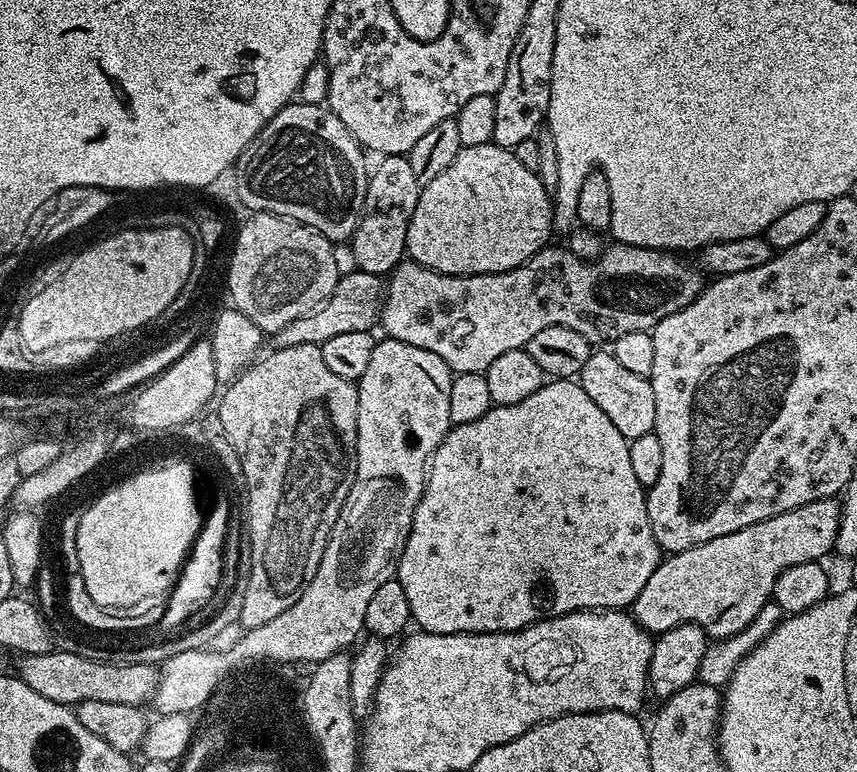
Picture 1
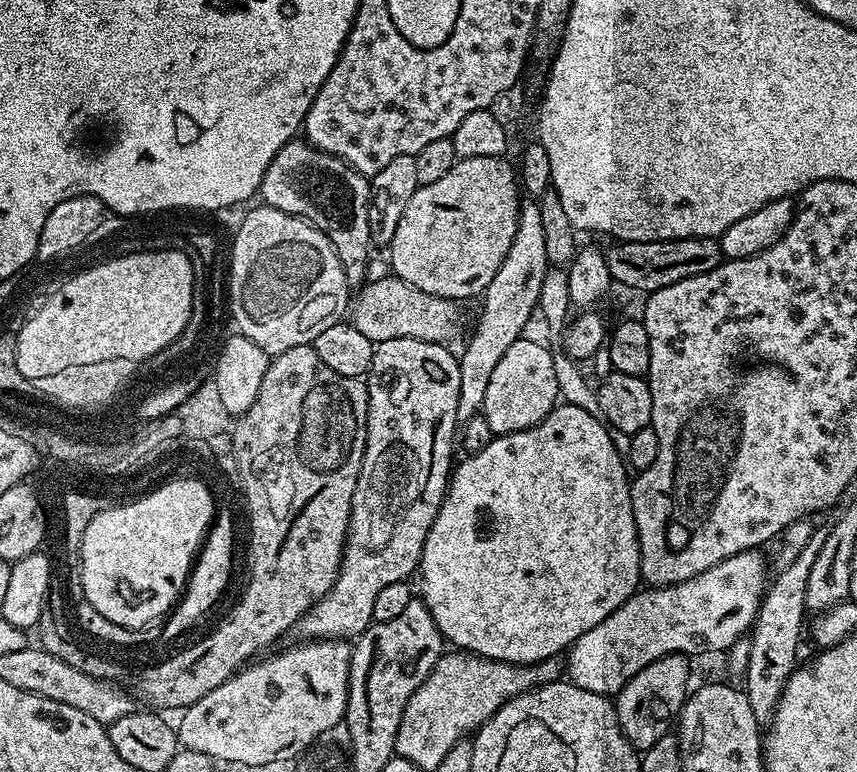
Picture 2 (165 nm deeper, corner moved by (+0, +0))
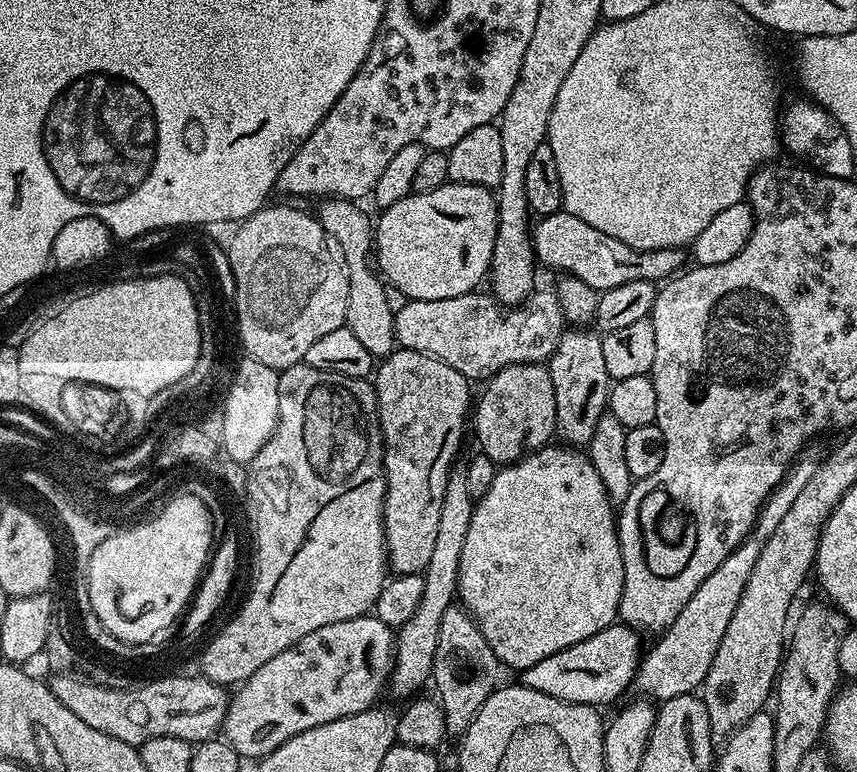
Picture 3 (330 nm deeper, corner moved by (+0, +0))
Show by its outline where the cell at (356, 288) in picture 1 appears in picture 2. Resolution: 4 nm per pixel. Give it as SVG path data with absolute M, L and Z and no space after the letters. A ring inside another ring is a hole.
M390 275L381 281L370 281L363 285L360 293L350 300L350 323L366 334L373 345L386 342L390 338L418 338L422 342L447 345L460 332L460 308L455 300L447 300L434 294L410 286Z

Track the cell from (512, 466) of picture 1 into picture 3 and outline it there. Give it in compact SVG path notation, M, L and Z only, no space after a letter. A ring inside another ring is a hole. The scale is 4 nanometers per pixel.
M572 446L552 447L537 448L536 451L525 454L515 464L503 465L497 471L496 477L488 483L484 493L475 501L466 530L466 542L460 555L456 579L459 603L475 618L476 625L482 630L482 638L490 642L490 650L494 650L494 654L505 669L523 670L534 666L542 662L542 658L550 658L550 654L558 654L558 650L566 650L598 634L598 630L606 630L610 625L617 623L620 615L620 599L624 589L624 563L620 549L617 509L612 499L608 497L606 486L602 486L602 478L598 478L598 470L594 470L594 466L583 451Z

